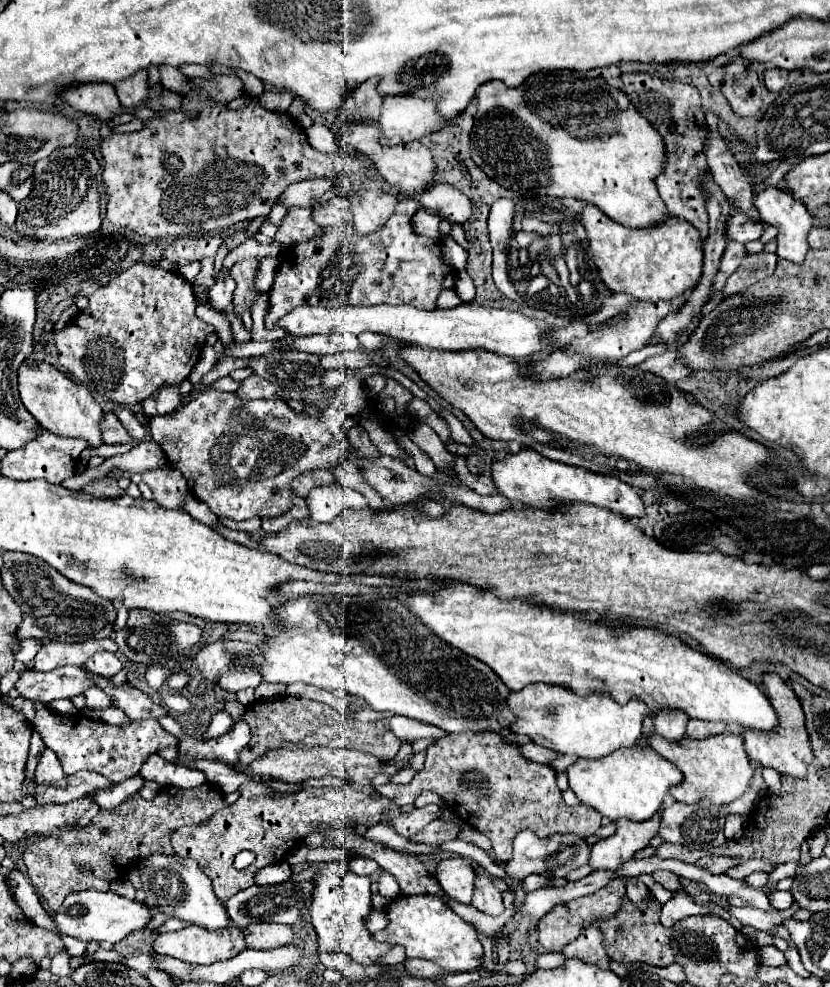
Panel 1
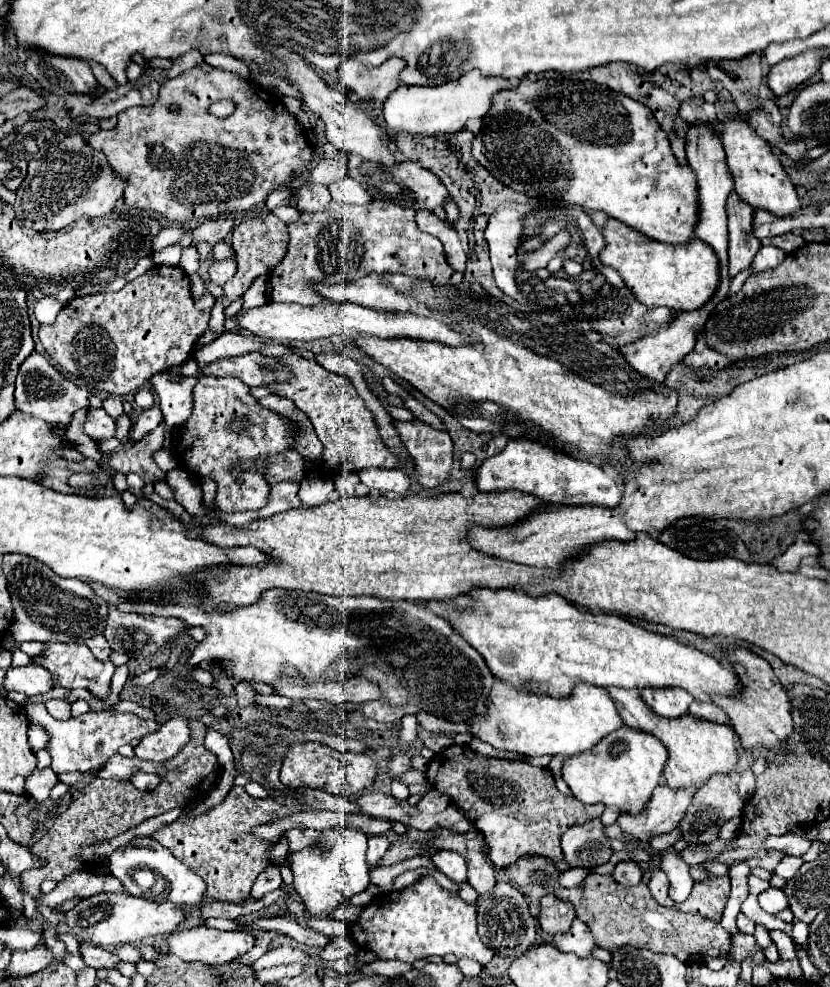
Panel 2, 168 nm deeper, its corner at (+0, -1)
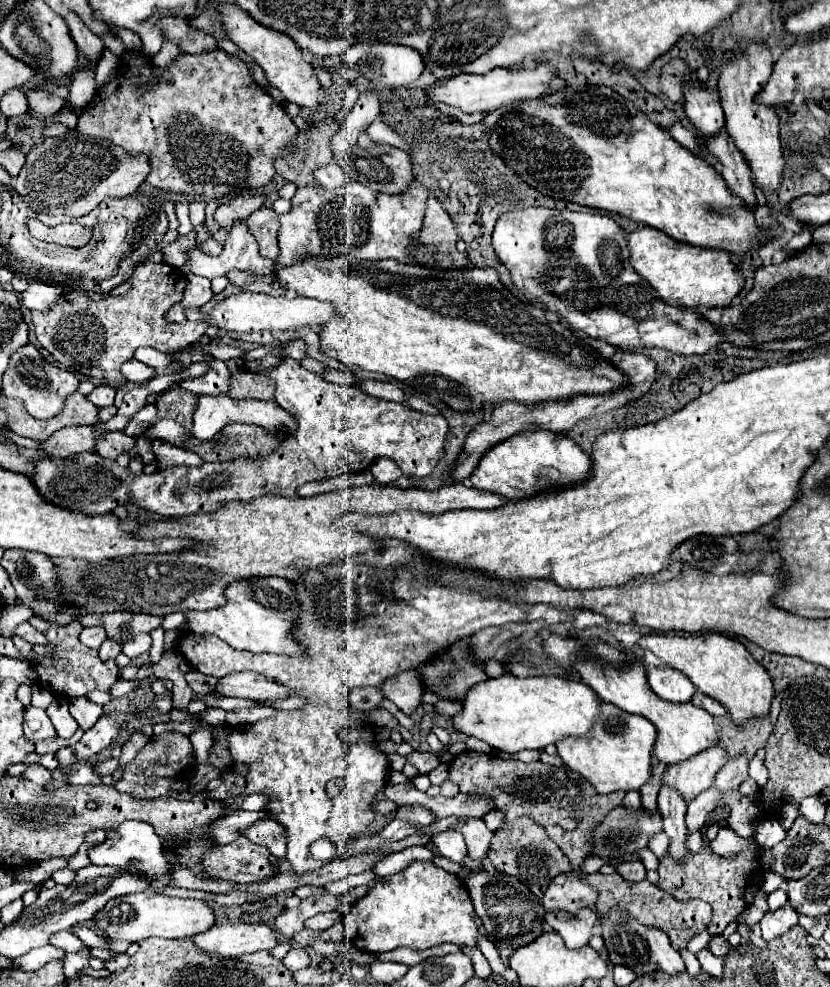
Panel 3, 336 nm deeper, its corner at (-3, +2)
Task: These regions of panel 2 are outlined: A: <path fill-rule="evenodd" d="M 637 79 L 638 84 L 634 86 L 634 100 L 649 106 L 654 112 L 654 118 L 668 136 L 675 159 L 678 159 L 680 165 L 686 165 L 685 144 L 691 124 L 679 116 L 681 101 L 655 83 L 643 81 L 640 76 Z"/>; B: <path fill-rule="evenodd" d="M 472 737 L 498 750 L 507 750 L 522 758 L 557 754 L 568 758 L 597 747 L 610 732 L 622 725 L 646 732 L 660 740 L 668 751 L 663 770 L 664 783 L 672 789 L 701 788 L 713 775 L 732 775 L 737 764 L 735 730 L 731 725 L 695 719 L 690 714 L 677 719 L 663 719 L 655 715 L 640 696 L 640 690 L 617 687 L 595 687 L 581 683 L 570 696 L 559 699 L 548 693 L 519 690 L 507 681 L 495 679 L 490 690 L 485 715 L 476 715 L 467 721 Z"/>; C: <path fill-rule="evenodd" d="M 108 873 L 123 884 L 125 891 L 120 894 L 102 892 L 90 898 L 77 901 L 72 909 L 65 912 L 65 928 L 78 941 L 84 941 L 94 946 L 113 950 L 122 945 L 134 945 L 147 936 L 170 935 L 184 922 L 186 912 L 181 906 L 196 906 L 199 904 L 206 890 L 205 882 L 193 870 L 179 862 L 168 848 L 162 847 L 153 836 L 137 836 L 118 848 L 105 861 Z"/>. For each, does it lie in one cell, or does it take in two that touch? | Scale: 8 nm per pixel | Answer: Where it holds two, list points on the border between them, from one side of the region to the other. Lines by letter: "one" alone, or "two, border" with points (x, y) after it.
A: one
B: two, border (605, 687), (604, 689), (612, 698), (618, 715), (625, 724)
C: two, border (124, 891), (154, 901), (167, 900), (180, 907)

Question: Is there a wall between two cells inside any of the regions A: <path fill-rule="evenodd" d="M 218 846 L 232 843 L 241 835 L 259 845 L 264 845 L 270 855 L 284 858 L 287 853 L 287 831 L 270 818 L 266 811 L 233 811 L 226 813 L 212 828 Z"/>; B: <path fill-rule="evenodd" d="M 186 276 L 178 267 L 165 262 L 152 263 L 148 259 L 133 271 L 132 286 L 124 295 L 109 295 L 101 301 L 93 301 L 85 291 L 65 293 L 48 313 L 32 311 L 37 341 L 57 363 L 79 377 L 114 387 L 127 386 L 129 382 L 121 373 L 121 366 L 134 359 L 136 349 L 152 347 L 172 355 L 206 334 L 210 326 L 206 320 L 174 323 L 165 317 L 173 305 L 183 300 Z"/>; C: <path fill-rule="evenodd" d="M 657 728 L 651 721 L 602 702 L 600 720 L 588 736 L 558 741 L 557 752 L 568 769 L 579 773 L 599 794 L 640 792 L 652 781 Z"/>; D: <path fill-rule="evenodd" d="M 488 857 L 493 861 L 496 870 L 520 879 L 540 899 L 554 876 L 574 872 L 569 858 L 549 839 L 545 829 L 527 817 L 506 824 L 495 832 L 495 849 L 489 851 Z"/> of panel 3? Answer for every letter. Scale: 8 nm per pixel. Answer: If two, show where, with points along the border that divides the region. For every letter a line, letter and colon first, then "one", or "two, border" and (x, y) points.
A: two, border (269, 818), (253, 823), (243, 832), (244, 834)
B: one
C: one
D: one

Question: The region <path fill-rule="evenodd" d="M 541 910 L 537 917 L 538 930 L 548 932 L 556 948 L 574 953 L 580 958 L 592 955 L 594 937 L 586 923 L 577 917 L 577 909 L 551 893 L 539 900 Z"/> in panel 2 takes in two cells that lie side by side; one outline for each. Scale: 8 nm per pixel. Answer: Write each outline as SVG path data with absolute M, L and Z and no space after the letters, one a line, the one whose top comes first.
M551 893L547 896L543 896L539 900L541 910L537 917L538 930L542 932L548 932L549 936L557 935L558 933L566 933L569 930L573 920L577 917L577 909L571 902L564 901L557 896L553 896Z
M578 917L573 920L566 933L551 936L551 941L562 952L574 953L580 958L587 958L587 956L592 955L592 949L595 948L594 937L590 929Z

